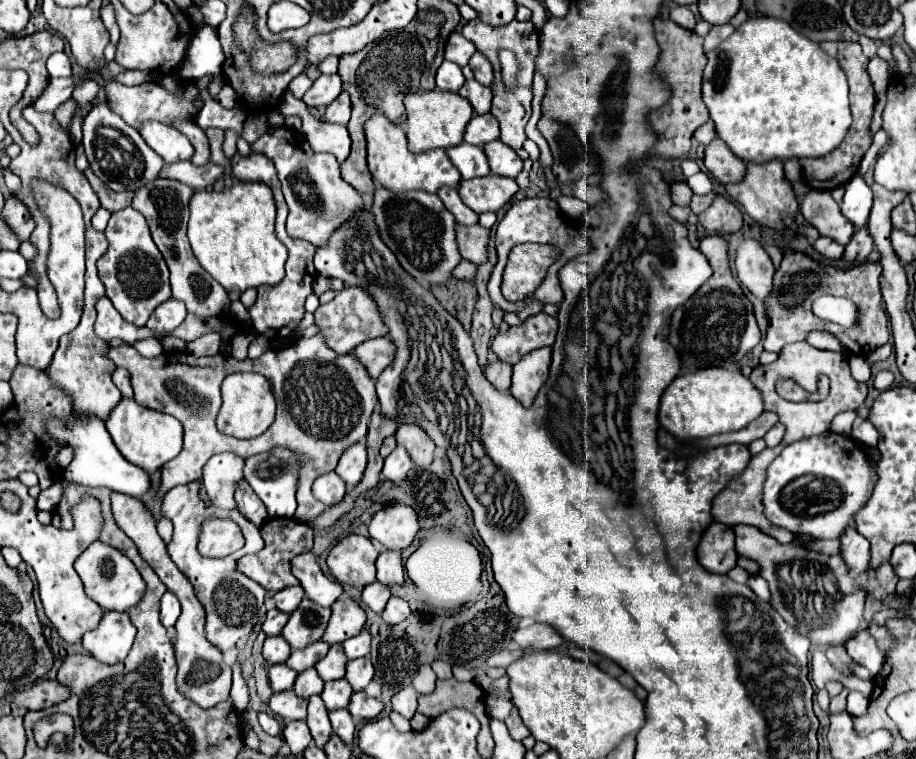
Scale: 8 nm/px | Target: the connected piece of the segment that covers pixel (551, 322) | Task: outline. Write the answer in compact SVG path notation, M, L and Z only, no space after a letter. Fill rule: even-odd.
M539 312L535 316L529 316L519 326L511 326L503 334L499 332L491 342L491 348L499 360L517 364L517 360L521 360L523 354L535 348L551 346L555 342L555 334L557 334L557 318Z

